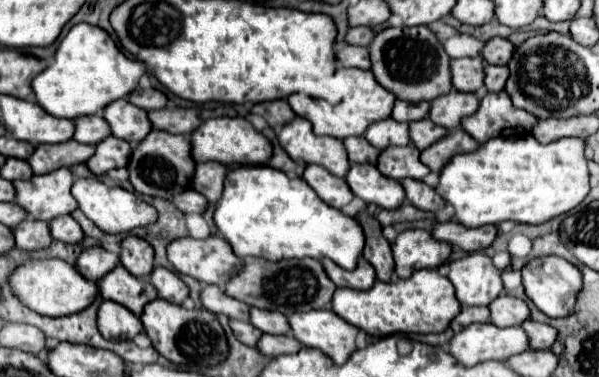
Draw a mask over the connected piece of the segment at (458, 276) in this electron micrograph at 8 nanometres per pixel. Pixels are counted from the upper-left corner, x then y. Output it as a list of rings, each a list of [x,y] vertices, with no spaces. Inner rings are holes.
[[[481,252],[449,262],[447,278],[455,286],[455,296],[461,306],[487,306],[503,292],[501,270]]]

